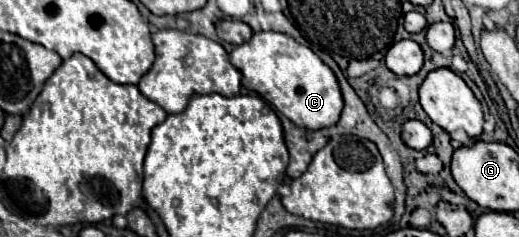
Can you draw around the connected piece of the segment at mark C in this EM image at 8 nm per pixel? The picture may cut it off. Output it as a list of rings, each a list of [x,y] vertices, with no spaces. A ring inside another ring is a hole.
[[[279,31],[255,33],[231,53],[231,63],[241,71],[241,83],[257,91],[269,105],[281,111],[297,127],[317,131],[333,127],[343,111],[343,93],[335,73],[309,47]]]

